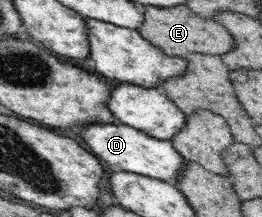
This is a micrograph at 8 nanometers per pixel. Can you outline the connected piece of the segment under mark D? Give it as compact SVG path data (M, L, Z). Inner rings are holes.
M92 123L80 129L80 137L90 147L96 158L100 159L107 168L119 168L125 172L140 174L171 183L176 183L181 176L181 169L186 165L186 158L180 156L171 140L161 140L152 137L138 129L125 124L102 125Z

